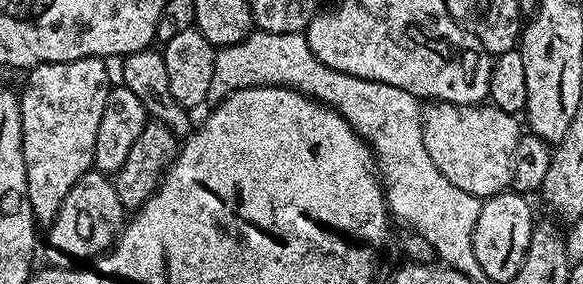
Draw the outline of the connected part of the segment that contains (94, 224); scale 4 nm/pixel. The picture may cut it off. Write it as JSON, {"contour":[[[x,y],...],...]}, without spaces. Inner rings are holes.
{"contour":[[[88,171],[79,177],[79,181],[75,181],[75,185],[71,185],[71,193],[63,197],[59,213],[55,213],[52,223],[48,224],[49,247],[55,254],[62,255],[65,261],[92,261],[117,242],[126,219],[127,208],[119,201],[113,179],[103,171]]]}

